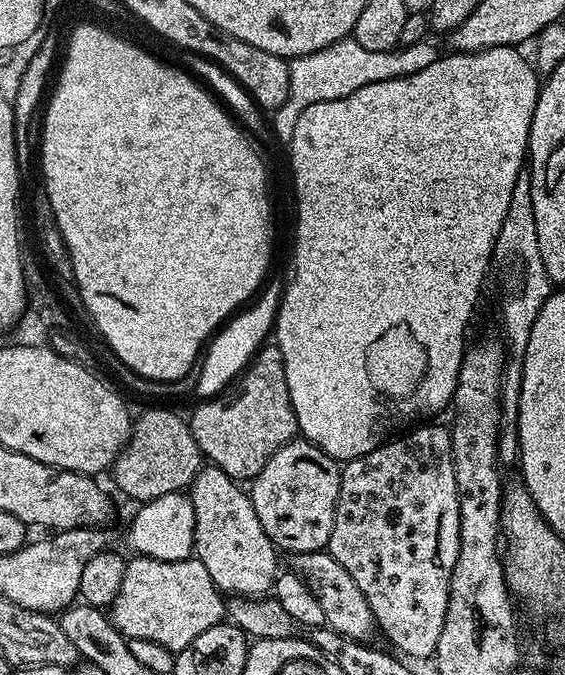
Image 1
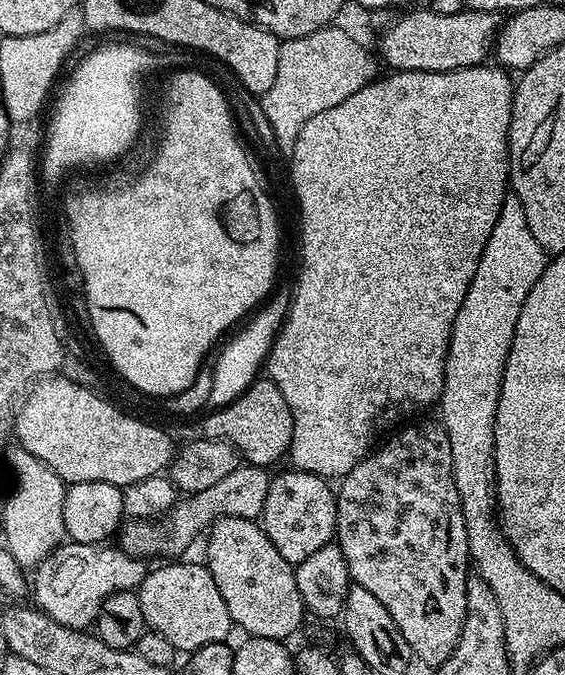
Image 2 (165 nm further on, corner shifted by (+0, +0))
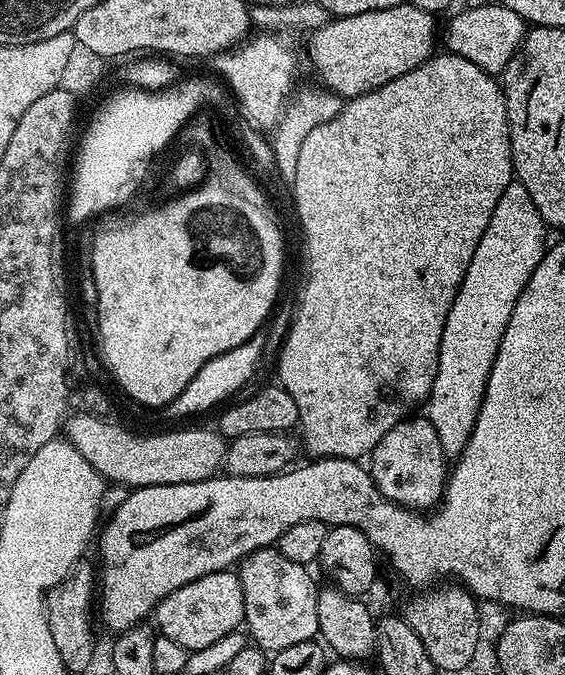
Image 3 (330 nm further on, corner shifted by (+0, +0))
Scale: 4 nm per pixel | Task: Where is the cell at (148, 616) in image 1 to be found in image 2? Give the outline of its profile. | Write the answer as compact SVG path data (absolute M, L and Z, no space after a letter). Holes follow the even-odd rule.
M164 562L161 568L153 567L138 587L145 625L166 637L180 654L194 653L207 644L225 643L234 632L226 598L222 598L207 566L180 563L184 562Z

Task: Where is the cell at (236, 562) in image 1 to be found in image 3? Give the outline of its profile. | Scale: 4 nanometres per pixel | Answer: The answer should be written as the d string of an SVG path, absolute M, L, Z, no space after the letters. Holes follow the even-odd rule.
M273 546L270 548L259 548L257 552L252 552L249 556L244 557L242 563L238 568L238 575L240 578L240 585L242 586L242 594L244 595L244 624L246 625L246 632L254 641L255 647L263 650L268 654L275 654L286 650L286 646L295 646L297 642L306 642L307 640L317 639L318 636L318 606L316 605L316 593L318 591L318 584L312 581L312 576L305 565L298 562L290 562L290 558L286 558L279 550L279 547Z

